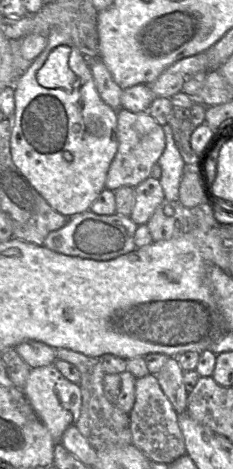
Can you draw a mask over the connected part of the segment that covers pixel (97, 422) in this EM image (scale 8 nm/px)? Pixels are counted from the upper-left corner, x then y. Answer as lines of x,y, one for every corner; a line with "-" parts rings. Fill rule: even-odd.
57,348
55,350
58,360
71,363
80,372
79,386
82,394
82,406
79,419
75,425
79,432
96,451
132,444
129,414
113,405
104,394
103,379
106,373
102,368
100,359
70,349

